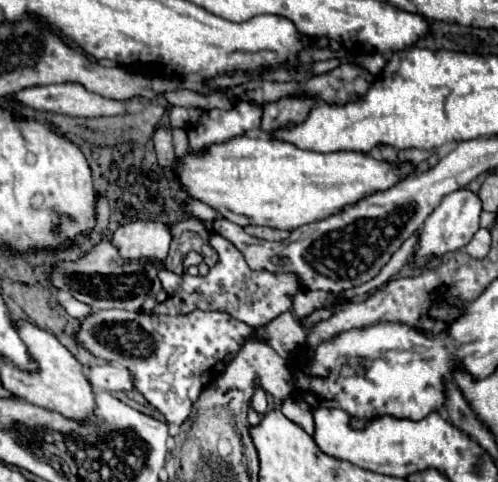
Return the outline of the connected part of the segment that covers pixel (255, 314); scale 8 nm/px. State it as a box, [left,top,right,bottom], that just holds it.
[142,234,298,326]

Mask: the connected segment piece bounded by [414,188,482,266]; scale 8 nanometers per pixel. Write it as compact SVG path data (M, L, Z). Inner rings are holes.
M460 188L448 194L440 202L440 206L426 218L424 228L420 230L420 246L414 252L414 262L418 266L424 266L430 256L448 254L458 248L464 248L470 242L470 238L476 234L476 230L480 228L480 212L482 212L482 200L478 198L476 192Z

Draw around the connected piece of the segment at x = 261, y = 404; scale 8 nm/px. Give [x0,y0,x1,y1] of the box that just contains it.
[252,380,268,414]

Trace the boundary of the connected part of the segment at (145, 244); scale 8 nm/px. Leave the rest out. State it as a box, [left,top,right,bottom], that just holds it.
[112,218,172,260]

